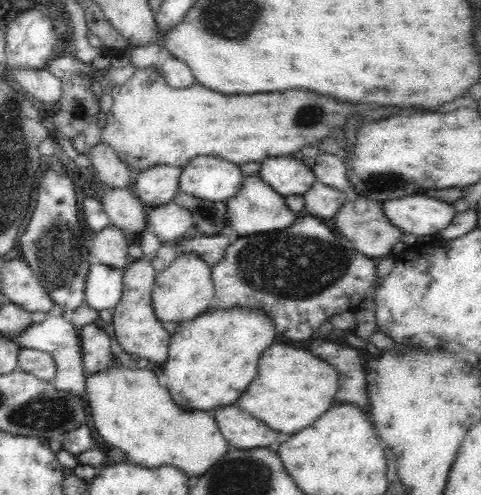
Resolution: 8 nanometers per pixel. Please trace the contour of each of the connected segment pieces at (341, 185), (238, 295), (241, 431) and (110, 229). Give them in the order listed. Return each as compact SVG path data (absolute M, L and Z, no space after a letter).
M323 150L316 157L313 167L318 182L354 196L354 190L348 181L348 166L344 158Z
M301 214L288 228L268 231L256 236L240 236L228 248L224 258L210 268L214 298L210 302L212 309L255 308L270 317L277 332L277 340L302 342L317 334L319 326L325 320L339 313L356 310L361 302L370 296L370 290L376 285L378 272L377 260L371 259L356 249L343 247L340 236L330 230L318 217Z
M236 404L216 408L211 414L230 446L246 450L266 448L278 438L278 431L272 430L264 421L250 416Z
M111 224L96 232L90 253L99 263L121 269L127 261L128 246L126 233Z

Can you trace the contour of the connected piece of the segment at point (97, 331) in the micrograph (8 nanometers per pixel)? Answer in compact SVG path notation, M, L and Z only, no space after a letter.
M95 323L78 328L80 343L82 343L82 362L84 375L87 377L102 372L112 362L110 336Z

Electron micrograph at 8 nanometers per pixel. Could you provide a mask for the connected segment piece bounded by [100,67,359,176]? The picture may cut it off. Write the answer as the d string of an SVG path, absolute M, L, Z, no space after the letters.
M154 67L136 70L127 82L115 85L111 95L114 102L106 114L106 124L101 128L101 140L128 165L134 176L160 164L183 168L196 156L215 156L240 165L261 162L272 156L292 155L303 146L318 146L322 139L330 137L334 127L342 128L346 120L359 111L352 104L340 104L304 90L224 96L224 93L208 90L198 82L188 88L172 88Z

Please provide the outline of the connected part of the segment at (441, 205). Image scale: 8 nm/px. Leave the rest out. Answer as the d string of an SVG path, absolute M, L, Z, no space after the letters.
M425 194L402 196L380 202L380 205L388 221L402 229L409 240L418 236L435 235L444 230L456 216L456 208L448 202Z

